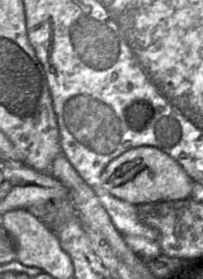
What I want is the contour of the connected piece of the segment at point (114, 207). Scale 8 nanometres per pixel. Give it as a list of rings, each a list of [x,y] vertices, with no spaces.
[[[104,193],[103,199],[99,199],[99,201],[119,233],[139,236],[159,243],[158,231],[140,221],[135,205],[118,199],[109,193]]]

